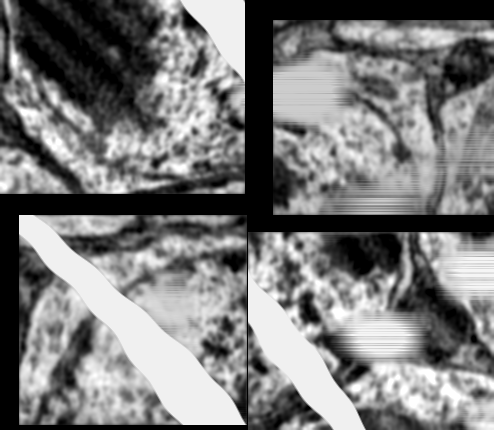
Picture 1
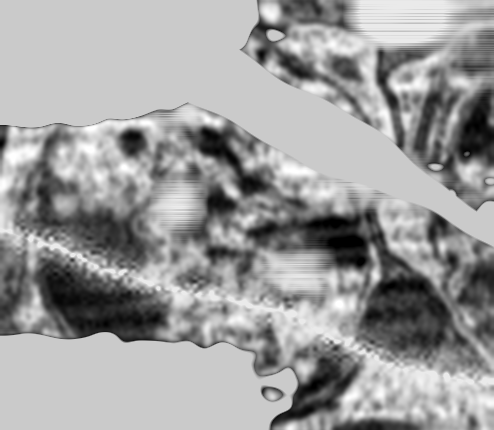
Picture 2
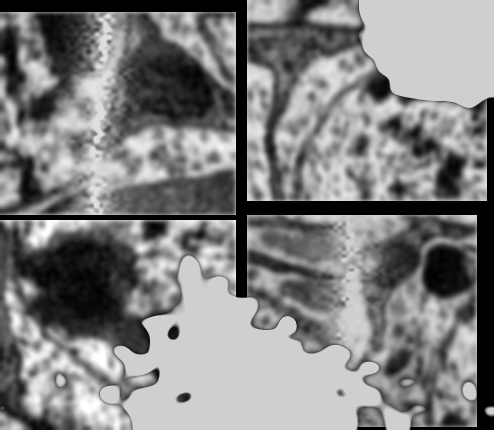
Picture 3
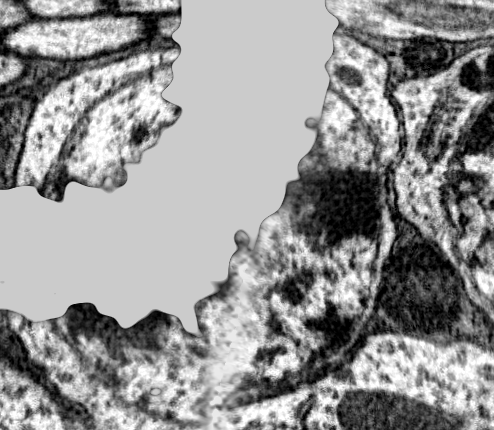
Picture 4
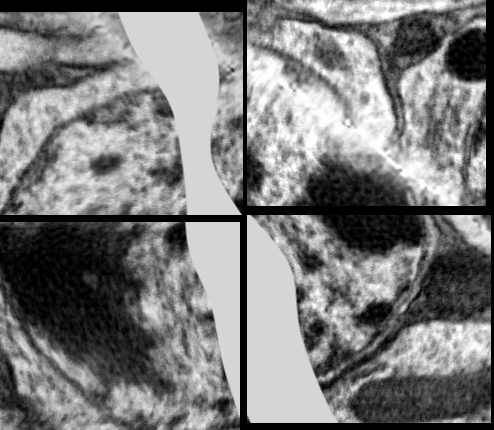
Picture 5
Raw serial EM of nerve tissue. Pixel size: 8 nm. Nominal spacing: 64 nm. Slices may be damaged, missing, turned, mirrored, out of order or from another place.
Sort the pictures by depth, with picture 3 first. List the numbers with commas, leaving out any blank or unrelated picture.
3, 5, 1, 4, 2

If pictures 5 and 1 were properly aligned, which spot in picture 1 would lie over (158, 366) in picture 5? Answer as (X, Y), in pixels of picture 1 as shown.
(149, 118)

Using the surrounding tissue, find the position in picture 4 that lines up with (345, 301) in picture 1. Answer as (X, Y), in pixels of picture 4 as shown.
(327, 277)

